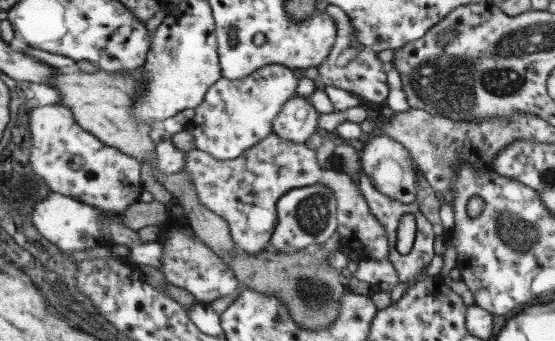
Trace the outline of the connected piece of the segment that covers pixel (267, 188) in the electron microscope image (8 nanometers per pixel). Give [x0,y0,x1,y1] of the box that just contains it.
[182,134,388,260]

